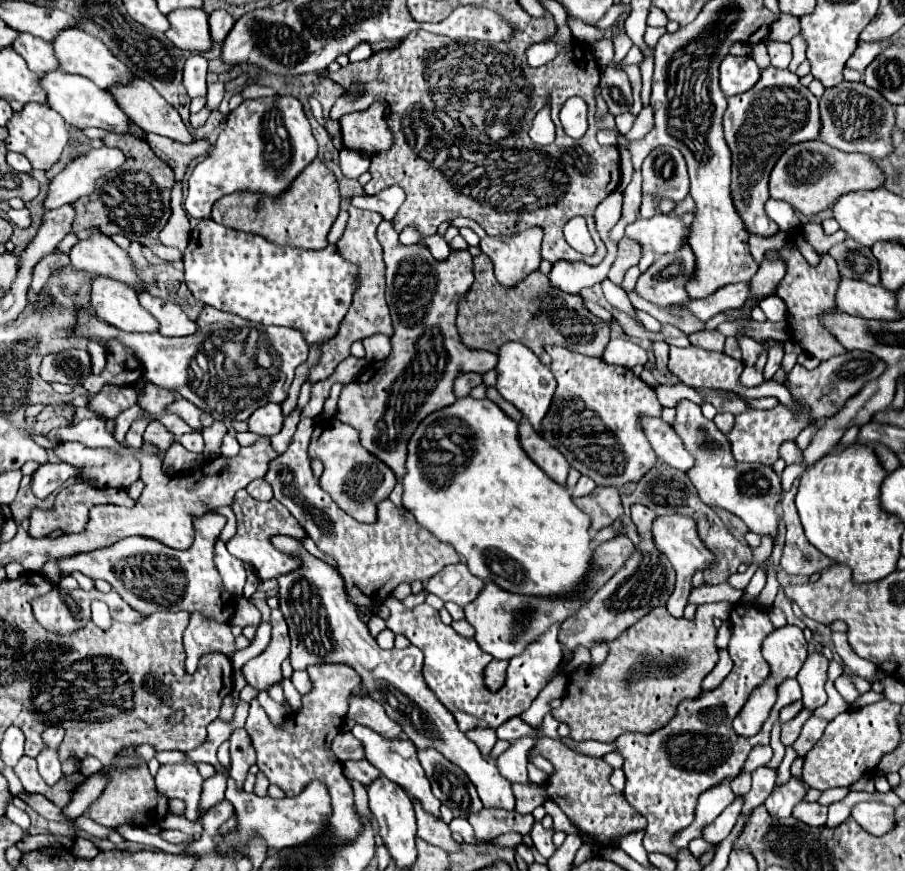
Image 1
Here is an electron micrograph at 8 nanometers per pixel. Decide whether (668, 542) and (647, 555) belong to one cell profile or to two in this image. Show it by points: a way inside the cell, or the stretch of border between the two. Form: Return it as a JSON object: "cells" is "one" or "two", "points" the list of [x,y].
{"cells":"two","points":[[656,516],[651,526],[653,543],[663,555],[669,558],[676,571],[675,586],[666,606]]}

